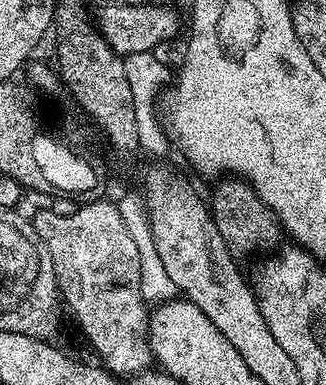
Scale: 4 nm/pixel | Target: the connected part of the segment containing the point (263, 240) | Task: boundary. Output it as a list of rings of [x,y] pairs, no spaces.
[[[223,177],[211,191],[209,198],[209,210],[214,219],[225,245],[230,249],[232,255],[259,255],[271,253],[280,246],[281,228],[279,218],[269,209],[265,201],[261,201],[258,193],[252,189],[246,179],[238,177]]]

